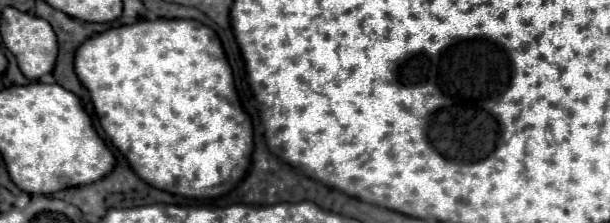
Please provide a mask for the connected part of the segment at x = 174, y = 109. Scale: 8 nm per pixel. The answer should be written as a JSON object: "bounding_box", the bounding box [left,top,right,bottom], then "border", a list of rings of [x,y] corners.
{"bounding_box":[75,19,253,197],"border":[[[193,19],[137,21],[87,39],[75,55],[75,73],[89,91],[111,143],[149,185],[183,197],[219,197],[245,177],[253,153],[253,127],[233,87],[233,73],[211,27]]]}

